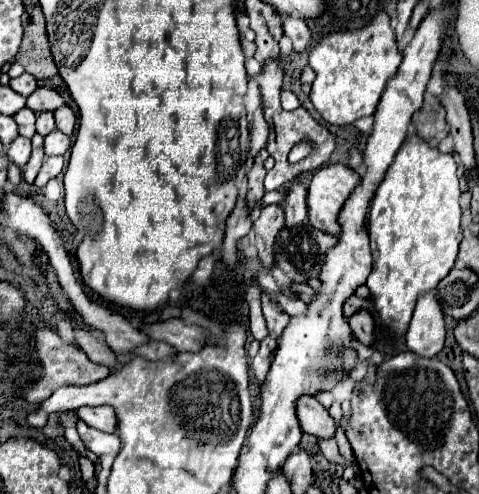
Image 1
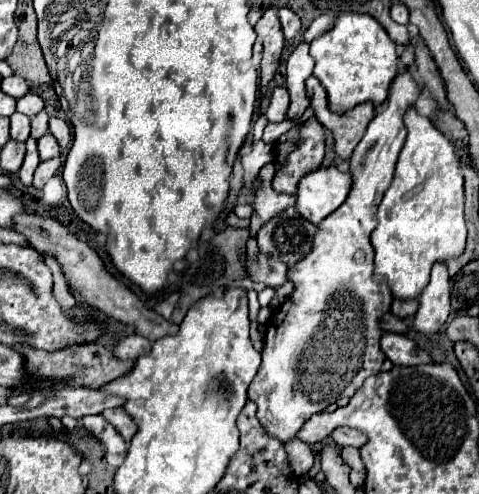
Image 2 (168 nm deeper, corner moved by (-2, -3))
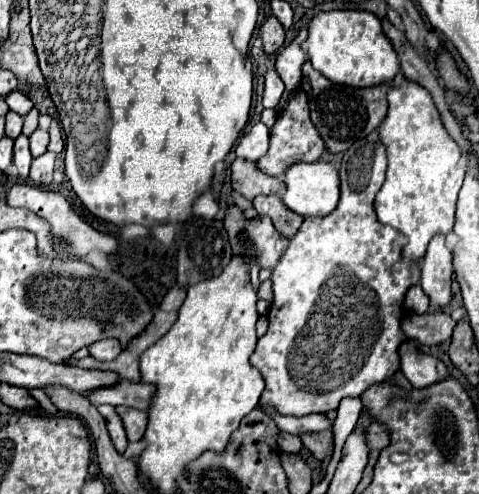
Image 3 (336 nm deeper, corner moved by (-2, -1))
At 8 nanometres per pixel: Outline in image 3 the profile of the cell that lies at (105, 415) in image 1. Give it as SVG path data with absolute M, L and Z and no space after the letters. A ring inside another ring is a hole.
M115 407L115 411L125 425L127 439L139 441L147 429L147 413L139 411L139 409L129 409L129 407Z

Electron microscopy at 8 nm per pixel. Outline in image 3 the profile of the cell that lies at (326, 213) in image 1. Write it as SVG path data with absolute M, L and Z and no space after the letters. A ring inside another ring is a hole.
M295 163L285 173L285 185L287 191L283 195L283 203L303 217L329 215L339 203L339 171L333 163Z

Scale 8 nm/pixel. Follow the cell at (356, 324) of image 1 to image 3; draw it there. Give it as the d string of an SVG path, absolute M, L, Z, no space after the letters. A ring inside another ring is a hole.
M415 339L403 341L399 347L401 357L401 371L411 381L413 387L431 385L433 381L441 381L449 377L447 367L433 355L425 355L419 351L419 343Z

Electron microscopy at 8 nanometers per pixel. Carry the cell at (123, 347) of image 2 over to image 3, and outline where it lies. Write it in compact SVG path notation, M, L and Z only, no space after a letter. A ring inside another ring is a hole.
M103 339L103 341L97 341L89 347L91 355L95 359L101 359L101 361L113 361L121 351L123 351L123 345L119 339Z

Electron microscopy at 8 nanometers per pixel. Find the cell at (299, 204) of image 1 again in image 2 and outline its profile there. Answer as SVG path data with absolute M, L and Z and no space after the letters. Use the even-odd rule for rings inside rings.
M309 117L299 131L299 139L295 145L295 151L291 151L285 161L275 163L275 177L273 177L273 189L277 193L291 193L295 195L299 179L321 167L325 155L325 129L315 119Z

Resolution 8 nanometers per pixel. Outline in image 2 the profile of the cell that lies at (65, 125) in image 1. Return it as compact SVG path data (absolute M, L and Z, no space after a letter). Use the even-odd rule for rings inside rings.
M51 117L51 119L49 119L49 133L57 139L57 143L59 143L63 149L67 147L71 133L69 133L69 125L67 125L63 119Z

